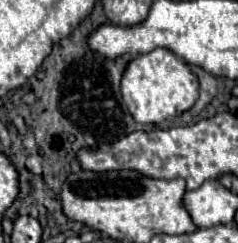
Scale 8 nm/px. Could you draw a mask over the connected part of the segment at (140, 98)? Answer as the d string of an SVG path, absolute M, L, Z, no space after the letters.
M159 47L129 61L121 79L121 95L135 121L161 123L189 111L195 105L199 97L199 81L185 61L181 61L173 51Z

